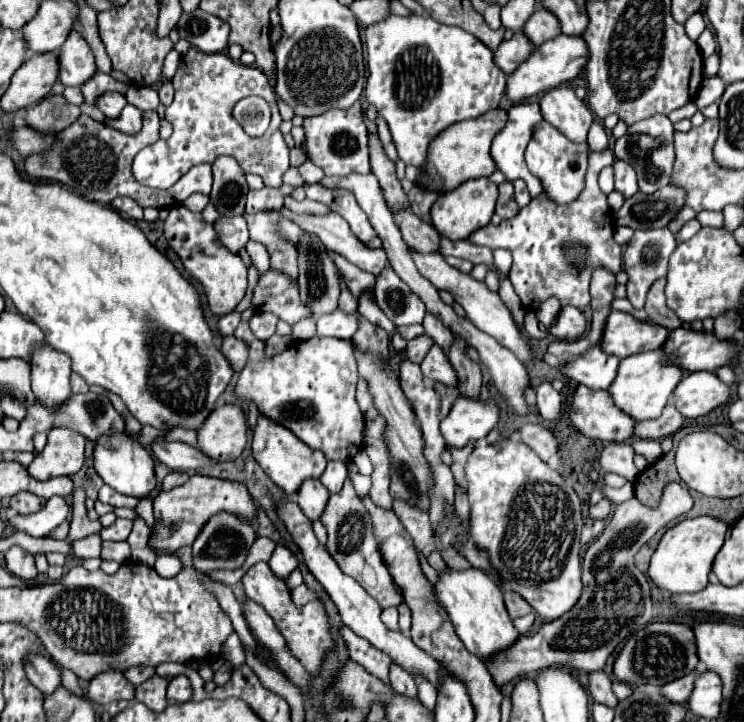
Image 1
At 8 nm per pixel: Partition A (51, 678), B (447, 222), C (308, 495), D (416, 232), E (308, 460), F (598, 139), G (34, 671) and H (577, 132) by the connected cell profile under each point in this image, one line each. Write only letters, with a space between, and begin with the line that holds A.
A G
B
C
D
E
F
H

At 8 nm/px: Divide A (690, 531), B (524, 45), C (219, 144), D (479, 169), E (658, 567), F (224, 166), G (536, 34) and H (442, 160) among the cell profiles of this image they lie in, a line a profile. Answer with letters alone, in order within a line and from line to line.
A E
B
C
D H
F
G

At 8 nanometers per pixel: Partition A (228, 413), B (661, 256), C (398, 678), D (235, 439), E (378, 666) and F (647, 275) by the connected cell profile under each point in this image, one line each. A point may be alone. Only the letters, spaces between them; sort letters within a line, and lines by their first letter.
A D
B F
C
E

